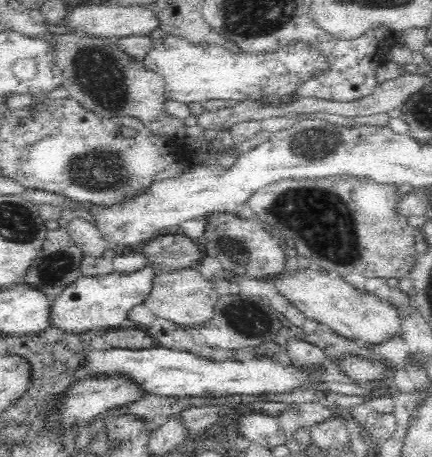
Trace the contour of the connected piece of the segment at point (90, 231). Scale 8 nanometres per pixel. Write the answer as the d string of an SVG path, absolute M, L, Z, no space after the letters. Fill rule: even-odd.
M82 218L74 219L68 223L68 233L74 243L83 251L83 255L98 257L106 250L106 239L95 224Z

